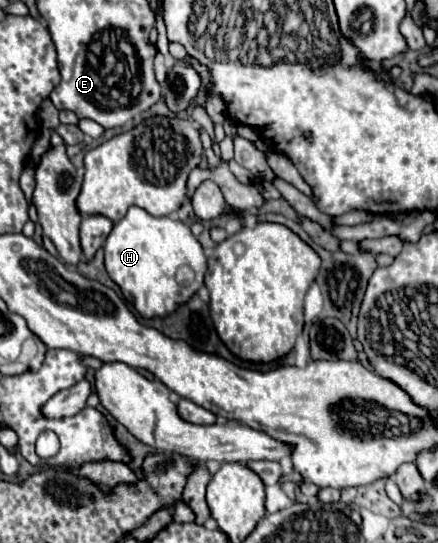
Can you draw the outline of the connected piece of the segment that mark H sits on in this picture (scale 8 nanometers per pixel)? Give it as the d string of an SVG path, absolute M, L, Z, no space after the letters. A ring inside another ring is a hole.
M131 207L127 215L113 225L103 249L109 277L121 287L125 299L129 299L143 317L173 313L197 293L207 271L203 247L185 223L173 221L171 217L153 217L141 207ZM183 269L189 269L193 275L179 281Z

